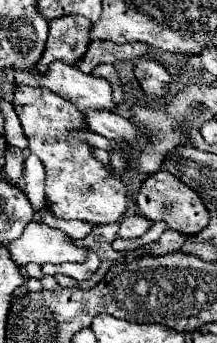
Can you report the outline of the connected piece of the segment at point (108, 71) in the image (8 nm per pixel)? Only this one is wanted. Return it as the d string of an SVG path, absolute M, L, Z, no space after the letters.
M100 64L100 66L96 66L96 68L92 70L92 74L106 78L106 80L110 82L112 90L114 90L114 100L116 100L116 102L122 100L122 82L120 82L118 72L116 72L116 68L114 68L112 64Z

